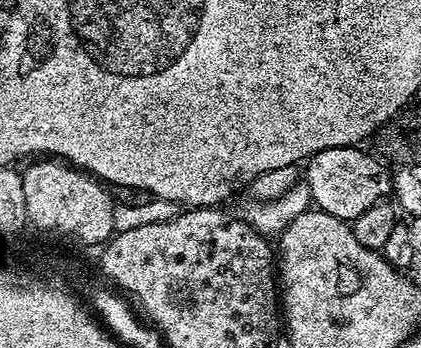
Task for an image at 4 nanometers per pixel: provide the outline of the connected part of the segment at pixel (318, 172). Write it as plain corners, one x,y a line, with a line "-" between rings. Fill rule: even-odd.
331,146
328,150
320,150
305,161
304,182
317,211
353,222
360,218
360,214
364,214
364,210
368,210
368,206
377,204
391,195
391,169
386,169
386,164
377,155
369,156
368,153
361,152
362,150
358,146

